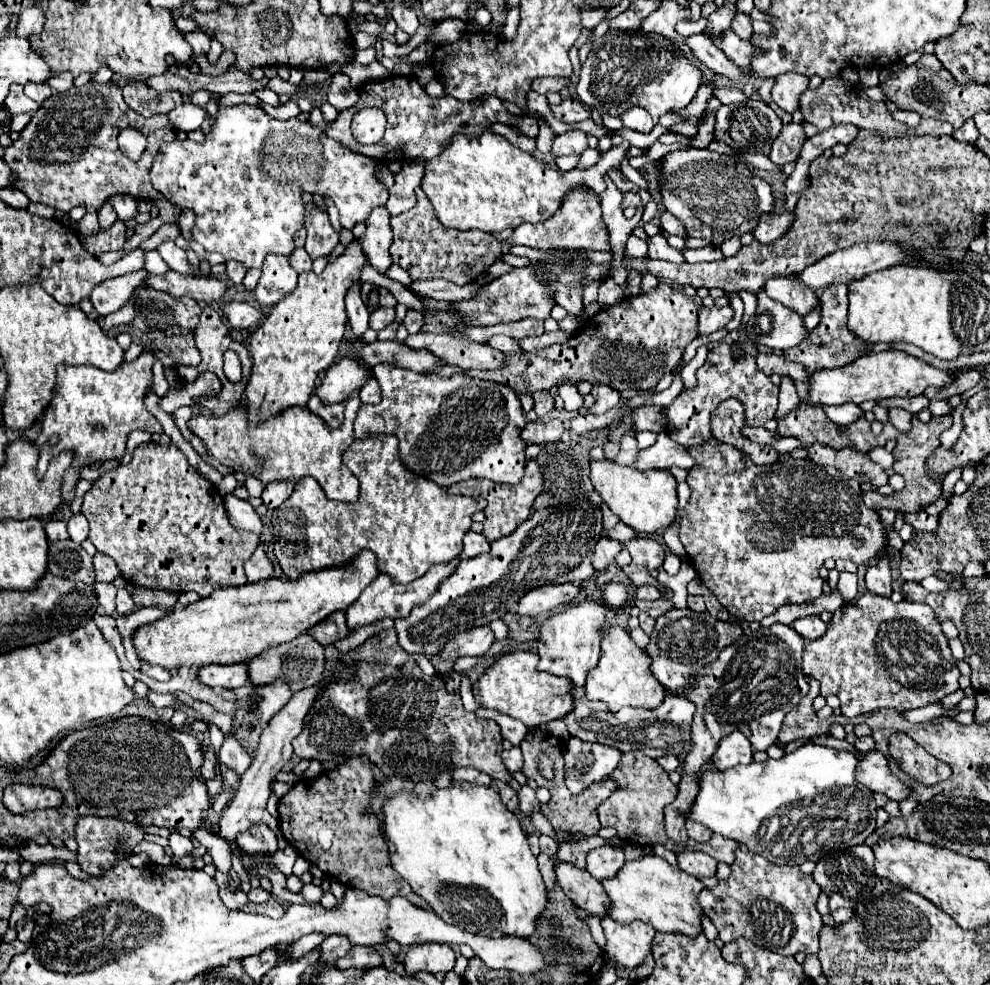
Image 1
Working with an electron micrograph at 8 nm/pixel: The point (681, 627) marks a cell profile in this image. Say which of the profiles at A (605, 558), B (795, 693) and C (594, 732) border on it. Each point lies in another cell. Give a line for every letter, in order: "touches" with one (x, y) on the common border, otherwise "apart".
A: apart
B: touches (711, 662)
C: touches (675, 693)

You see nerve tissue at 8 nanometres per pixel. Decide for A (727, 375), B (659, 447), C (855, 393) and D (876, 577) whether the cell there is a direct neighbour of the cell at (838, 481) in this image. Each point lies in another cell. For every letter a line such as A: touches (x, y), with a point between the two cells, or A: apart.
A: touches (700, 444)
B: touches (693, 458)
C: apart
D: touches (880, 550)

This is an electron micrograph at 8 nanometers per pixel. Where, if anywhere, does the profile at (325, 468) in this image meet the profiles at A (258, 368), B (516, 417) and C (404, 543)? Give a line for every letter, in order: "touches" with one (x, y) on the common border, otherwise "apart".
A: touches (270, 414)
B: touches (354, 420)
C: touches (327, 495)

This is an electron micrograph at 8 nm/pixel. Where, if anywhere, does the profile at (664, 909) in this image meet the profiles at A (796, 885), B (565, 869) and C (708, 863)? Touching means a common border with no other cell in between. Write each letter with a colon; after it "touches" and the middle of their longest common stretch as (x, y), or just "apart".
A: touches (698, 902)
B: touches (607, 896)
C: touches (688, 872)

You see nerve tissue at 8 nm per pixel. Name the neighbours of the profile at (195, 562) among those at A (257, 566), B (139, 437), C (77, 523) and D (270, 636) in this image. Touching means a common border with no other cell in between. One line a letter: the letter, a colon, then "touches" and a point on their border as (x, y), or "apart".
A: touches (247, 560)
B: touches (141, 444)
C: touches (88, 522)
D: touches (223, 587)

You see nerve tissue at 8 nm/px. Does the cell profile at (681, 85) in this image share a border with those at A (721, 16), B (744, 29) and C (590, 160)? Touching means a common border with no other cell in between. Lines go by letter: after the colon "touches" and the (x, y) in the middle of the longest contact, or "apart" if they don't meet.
A: apart
B: apart
C: apart

